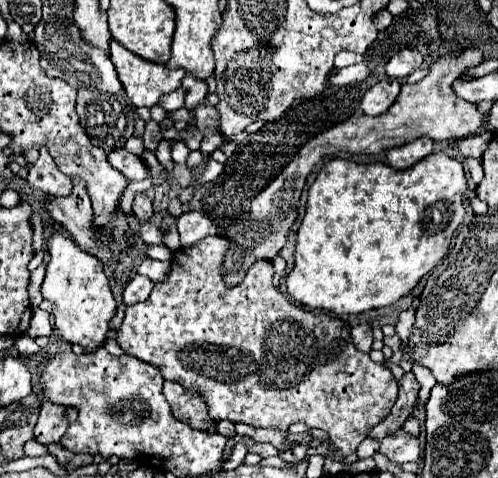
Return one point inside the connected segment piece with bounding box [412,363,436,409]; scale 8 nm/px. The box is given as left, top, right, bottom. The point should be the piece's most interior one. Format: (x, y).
(424, 377)

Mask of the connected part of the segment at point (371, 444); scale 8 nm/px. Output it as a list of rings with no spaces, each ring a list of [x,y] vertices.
[[[364,439],[362,443],[360,443],[360,447],[358,447],[358,451],[356,451],[356,455],[360,457],[360,459],[366,459],[366,457],[372,457],[376,451],[378,451],[378,441],[376,439]]]

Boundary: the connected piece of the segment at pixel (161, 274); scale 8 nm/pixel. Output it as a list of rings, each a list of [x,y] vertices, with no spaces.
[[[144,259],[138,267],[138,273],[150,277],[154,283],[166,279],[168,271],[170,271],[170,263],[168,261],[156,261],[156,259]]]

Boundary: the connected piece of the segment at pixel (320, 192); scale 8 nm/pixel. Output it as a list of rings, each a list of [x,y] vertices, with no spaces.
[[[432,153],[426,159],[422,159],[420,163],[416,163],[414,167],[404,169],[404,171],[392,169],[384,163],[362,165],[362,163],[354,163],[354,161],[348,161],[348,159],[328,161],[322,167],[322,171],[318,173],[316,181],[312,183],[312,187],[308,191],[308,207],[306,207],[306,215],[302,219],[302,225],[298,229],[298,239],[296,239],[294,267],[284,279],[286,281],[286,291],[304,307],[332,311],[336,315],[352,315],[352,313],[362,313],[362,311],[368,311],[368,309],[380,309],[380,307],[396,303],[400,297],[408,295],[416,287],[416,283],[446,255],[456,227],[466,217],[466,195],[468,195],[468,183],[466,183],[466,177],[464,177],[464,169],[456,159],[448,157],[446,153]]]

